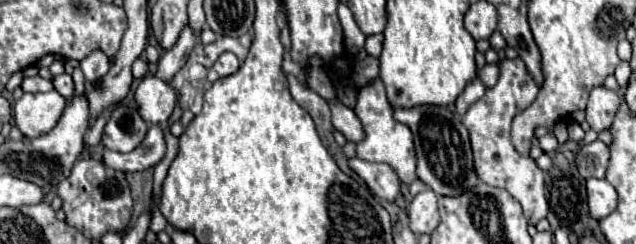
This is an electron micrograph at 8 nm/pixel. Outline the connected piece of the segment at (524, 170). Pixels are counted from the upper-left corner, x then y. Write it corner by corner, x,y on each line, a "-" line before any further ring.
520,58
500,60
498,66
500,66
498,82
492,88
486,88
486,94
466,110
466,114
462,116
462,124
470,132
474,168
478,178
490,186
504,188
510,196
514,196
522,204
526,220
534,226
538,220
546,218
546,214
551,210
549,200
546,199
544,172
536,166
536,162
530,156
520,156
514,150
510,140
510,124
518,112
526,110
526,106
534,102
540,88
528,76
528,70

